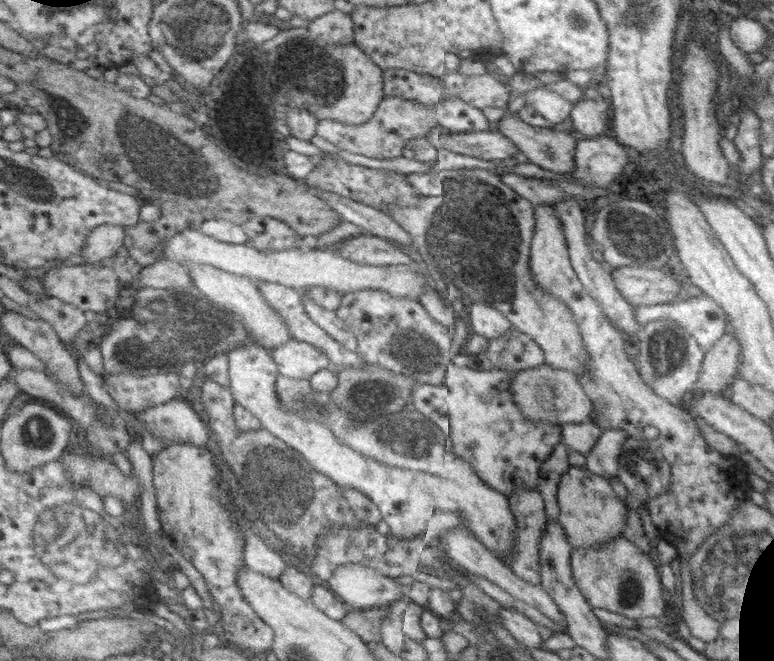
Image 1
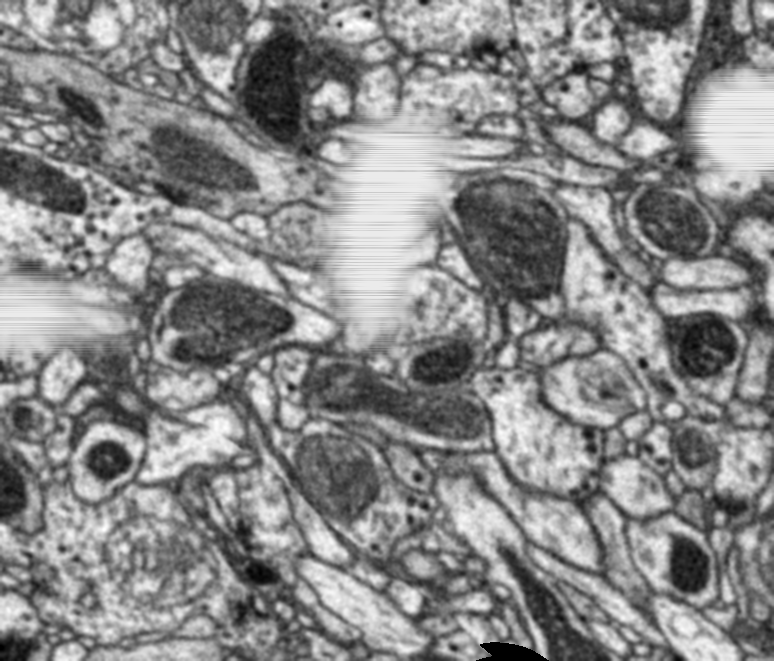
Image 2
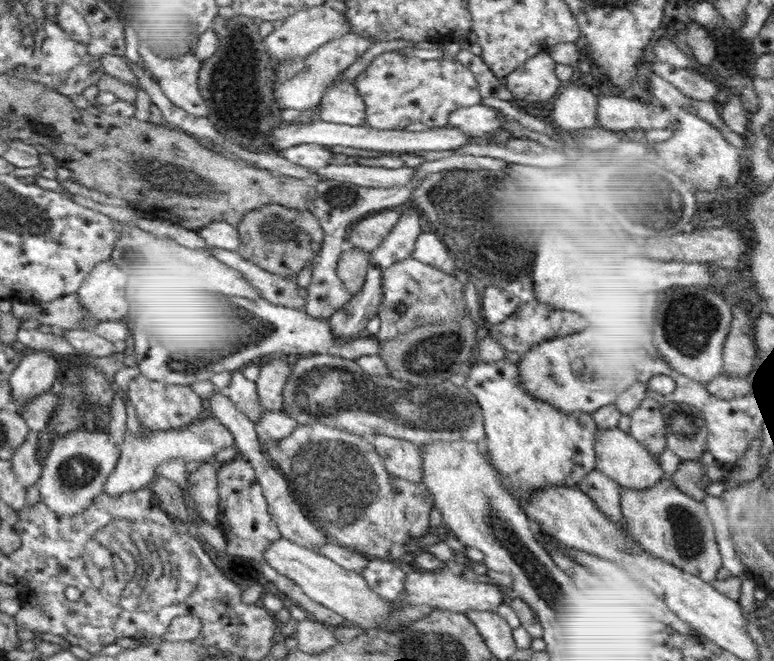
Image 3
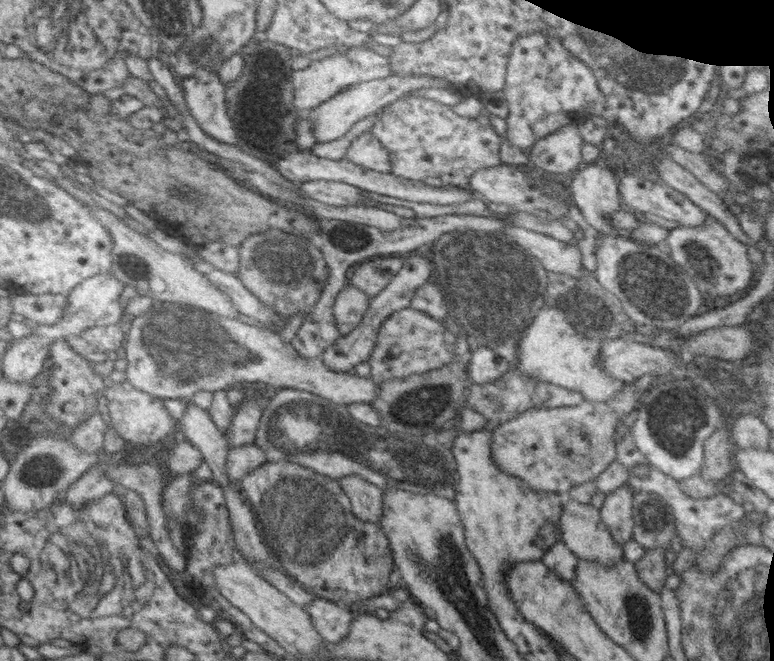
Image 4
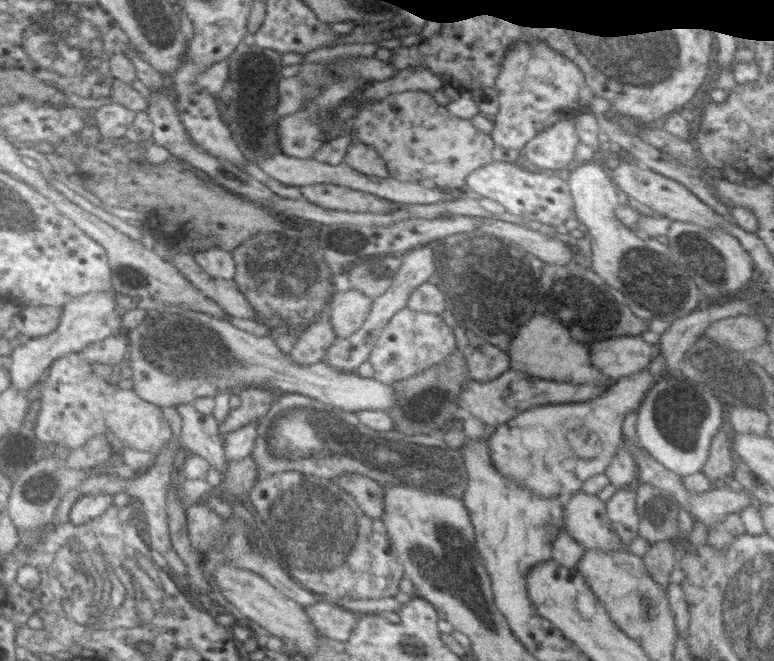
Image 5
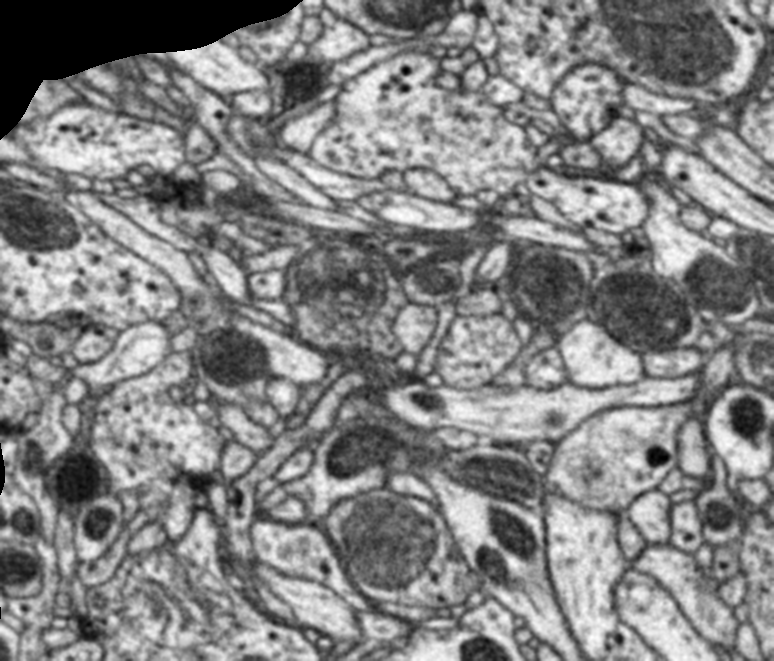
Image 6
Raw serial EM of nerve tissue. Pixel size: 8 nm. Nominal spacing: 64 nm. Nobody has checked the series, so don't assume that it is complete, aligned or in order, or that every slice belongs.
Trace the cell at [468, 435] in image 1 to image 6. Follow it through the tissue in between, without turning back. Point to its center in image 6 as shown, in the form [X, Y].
[584, 557]

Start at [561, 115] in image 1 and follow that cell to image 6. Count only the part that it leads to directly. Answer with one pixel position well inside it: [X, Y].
[620, 143]

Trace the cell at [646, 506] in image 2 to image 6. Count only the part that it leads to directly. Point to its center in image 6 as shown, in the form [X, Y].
[650, 512]

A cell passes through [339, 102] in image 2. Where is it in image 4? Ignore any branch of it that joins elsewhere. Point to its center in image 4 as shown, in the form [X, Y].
[334, 119]

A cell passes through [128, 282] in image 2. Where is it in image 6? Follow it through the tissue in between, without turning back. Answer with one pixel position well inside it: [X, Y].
[144, 345]

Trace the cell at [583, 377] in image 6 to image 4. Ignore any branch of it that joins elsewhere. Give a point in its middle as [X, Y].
[551, 351]

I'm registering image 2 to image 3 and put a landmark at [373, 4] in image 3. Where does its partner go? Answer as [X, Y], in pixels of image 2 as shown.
[416, 7]

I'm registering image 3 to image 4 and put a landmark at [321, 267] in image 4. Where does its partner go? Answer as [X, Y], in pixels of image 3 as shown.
[316, 230]

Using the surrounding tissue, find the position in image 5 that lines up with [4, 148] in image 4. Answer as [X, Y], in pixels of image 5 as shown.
[0, 163]

